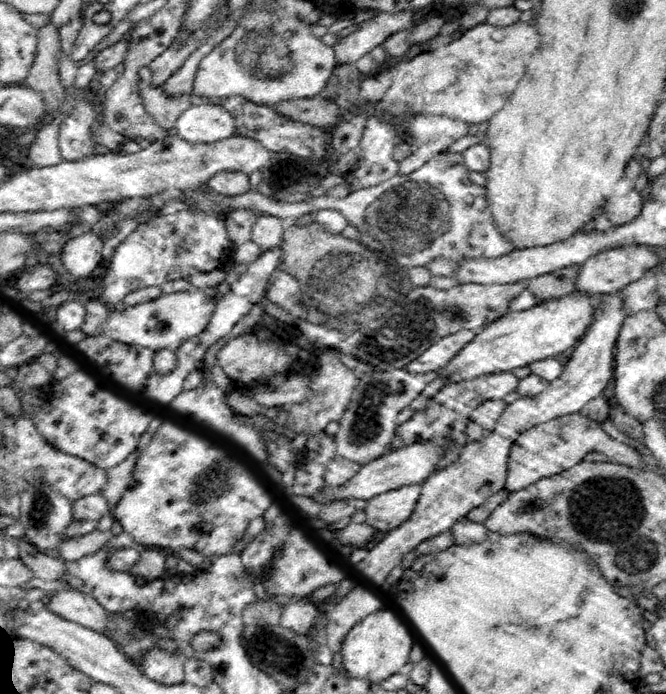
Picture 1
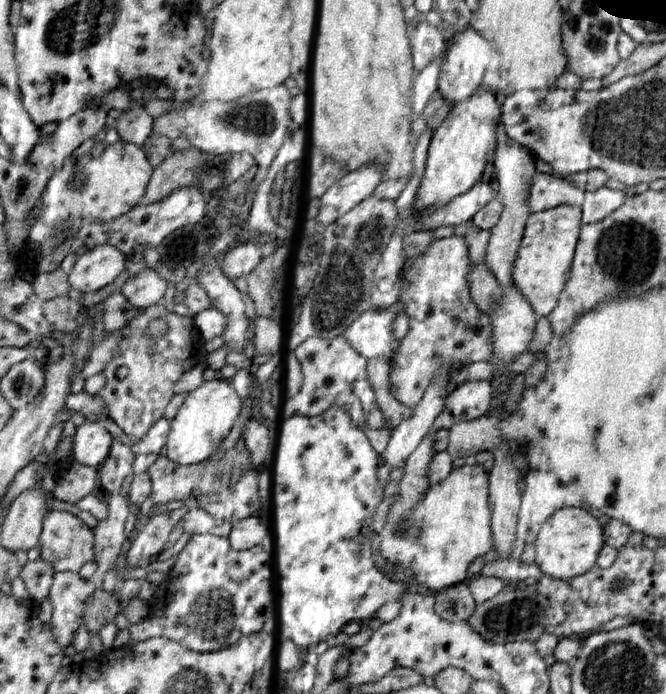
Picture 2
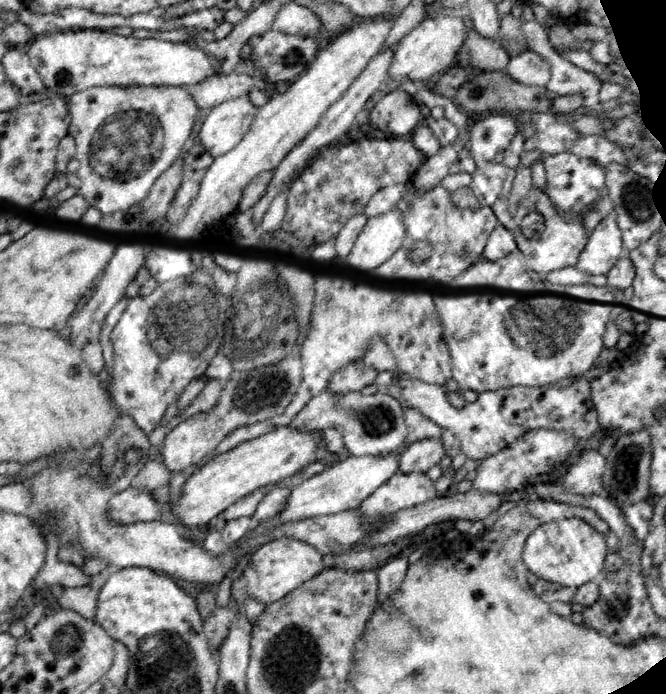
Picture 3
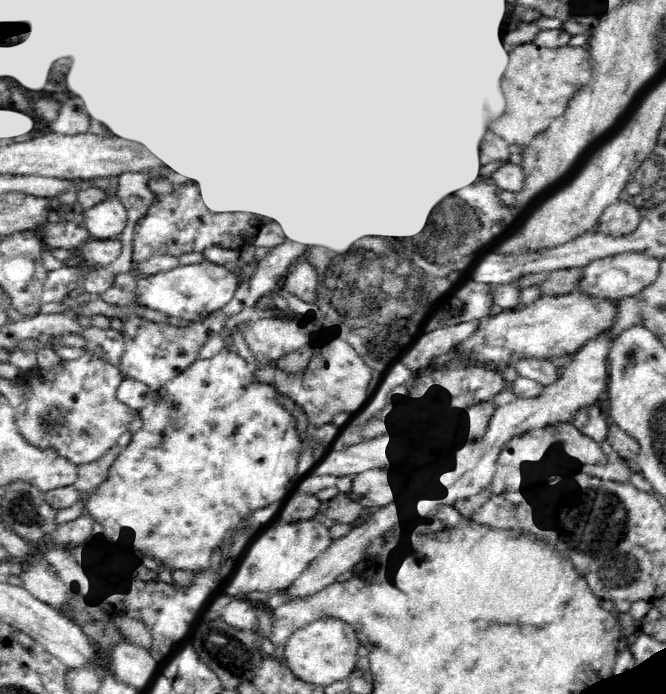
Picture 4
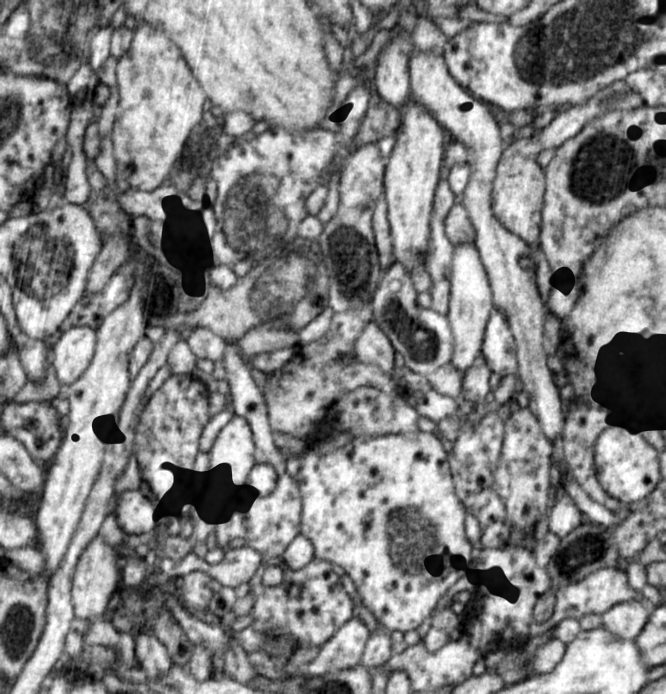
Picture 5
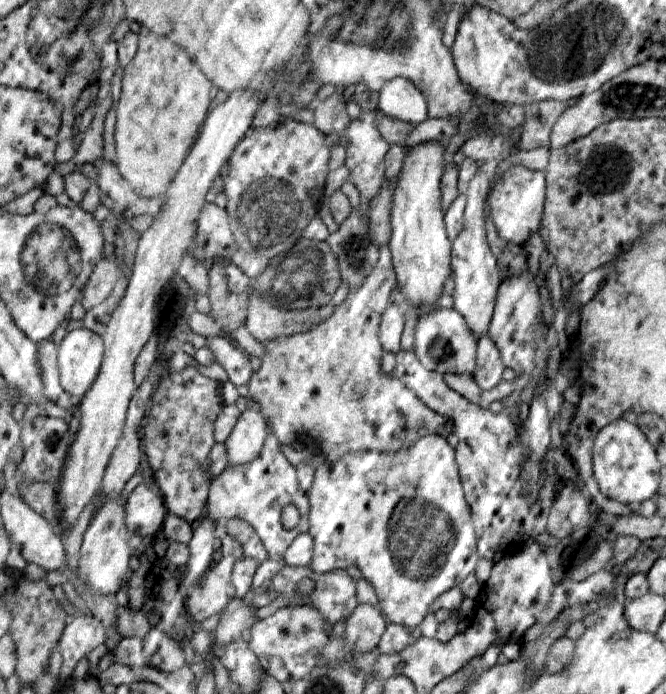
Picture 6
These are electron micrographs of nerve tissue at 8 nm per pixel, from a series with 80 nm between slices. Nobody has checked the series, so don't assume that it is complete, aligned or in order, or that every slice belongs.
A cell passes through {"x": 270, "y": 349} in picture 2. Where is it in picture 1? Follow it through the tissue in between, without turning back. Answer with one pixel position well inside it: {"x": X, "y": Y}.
{"x": 284, "y": 291}

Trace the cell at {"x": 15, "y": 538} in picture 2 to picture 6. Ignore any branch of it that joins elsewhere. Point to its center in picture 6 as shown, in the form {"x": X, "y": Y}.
{"x": 103, "y": 565}

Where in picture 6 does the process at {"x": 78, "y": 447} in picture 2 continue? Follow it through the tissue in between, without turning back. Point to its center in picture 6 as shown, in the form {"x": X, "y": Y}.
{"x": 146, "y": 510}

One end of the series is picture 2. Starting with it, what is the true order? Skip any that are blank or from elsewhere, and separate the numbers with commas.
2, 4, 1, 5, 3, 6

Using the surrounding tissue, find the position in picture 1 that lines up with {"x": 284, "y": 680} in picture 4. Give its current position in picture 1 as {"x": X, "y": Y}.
{"x": 341, "y": 679}

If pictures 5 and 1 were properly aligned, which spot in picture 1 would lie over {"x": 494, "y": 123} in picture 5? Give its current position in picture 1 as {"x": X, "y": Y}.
{"x": 600, "y": 393}

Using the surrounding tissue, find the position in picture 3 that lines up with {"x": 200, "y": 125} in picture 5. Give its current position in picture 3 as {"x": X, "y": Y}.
{"x": 78, "y": 305}

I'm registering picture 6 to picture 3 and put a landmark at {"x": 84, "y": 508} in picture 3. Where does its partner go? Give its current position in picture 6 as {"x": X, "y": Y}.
{"x": 378, "y": 48}

